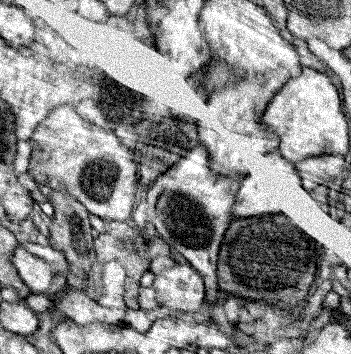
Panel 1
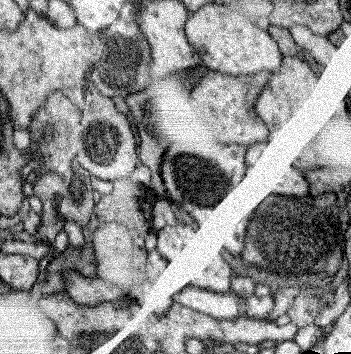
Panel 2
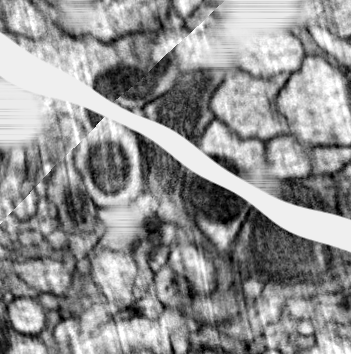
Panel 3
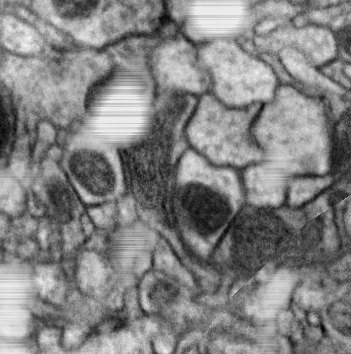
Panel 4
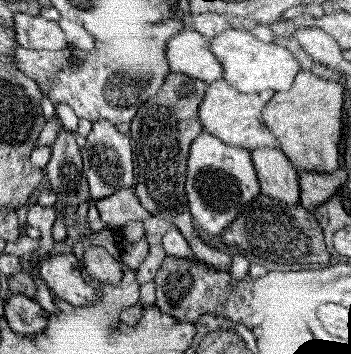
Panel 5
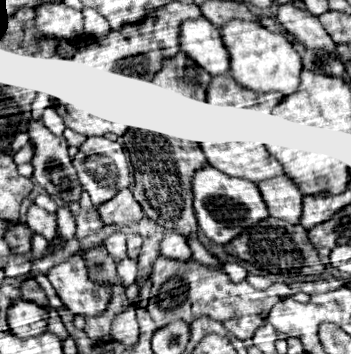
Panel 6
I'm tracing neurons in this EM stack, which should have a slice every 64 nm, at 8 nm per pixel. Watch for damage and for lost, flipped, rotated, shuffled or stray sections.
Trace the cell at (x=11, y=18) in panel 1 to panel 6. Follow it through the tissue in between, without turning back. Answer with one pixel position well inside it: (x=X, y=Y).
(x=56, y=19)

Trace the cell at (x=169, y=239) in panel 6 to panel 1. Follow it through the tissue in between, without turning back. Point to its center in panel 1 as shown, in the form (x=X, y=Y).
(x=180, y=289)

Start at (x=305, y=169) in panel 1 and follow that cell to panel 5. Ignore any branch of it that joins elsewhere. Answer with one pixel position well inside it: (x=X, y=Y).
(x=313, y=188)

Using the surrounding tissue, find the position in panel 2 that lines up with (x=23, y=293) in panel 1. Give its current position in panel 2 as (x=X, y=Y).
(x=1, y=289)

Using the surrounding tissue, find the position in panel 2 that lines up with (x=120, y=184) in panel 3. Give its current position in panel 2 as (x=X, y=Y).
(x=113, y=157)

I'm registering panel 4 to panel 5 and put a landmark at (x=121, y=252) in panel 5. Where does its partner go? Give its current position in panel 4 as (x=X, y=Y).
(x=110, y=256)

